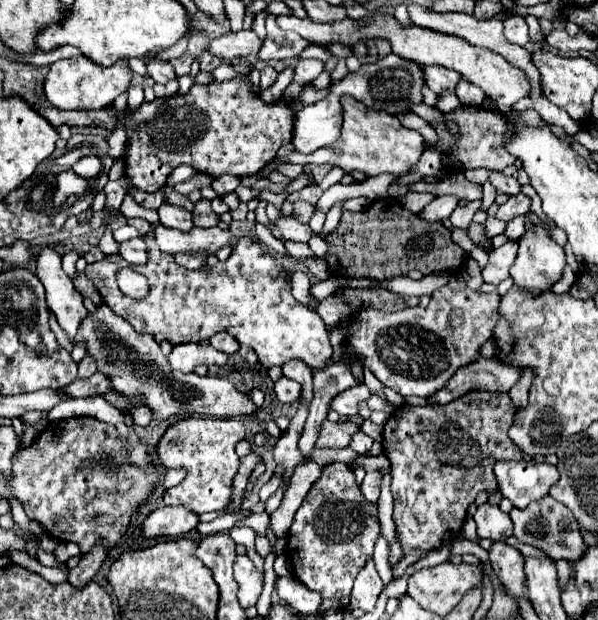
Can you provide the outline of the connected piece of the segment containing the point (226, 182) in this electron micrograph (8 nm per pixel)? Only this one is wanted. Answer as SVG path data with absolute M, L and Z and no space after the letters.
M221 175L221 177L215 177L211 187L217 191L217 197L223 197L225 193L235 191L235 187L239 183L241 183L241 177L237 177L237 175Z

